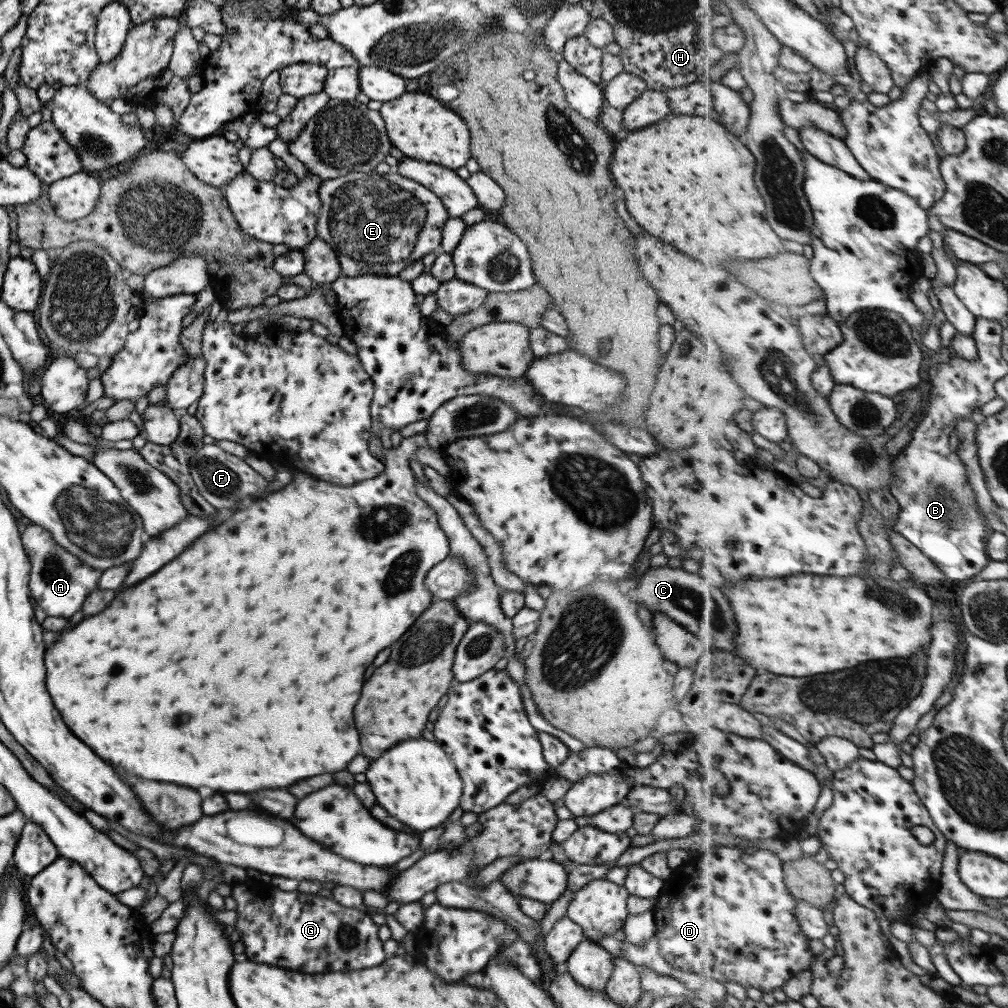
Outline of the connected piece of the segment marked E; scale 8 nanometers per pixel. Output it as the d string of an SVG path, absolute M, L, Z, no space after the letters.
M375 171L367 173L349 173L331 180L324 180L321 181L319 187L317 187L317 196L319 196L319 202L321 202L321 208L319 209L317 220L315 221L316 236L323 239L333 249L338 259L341 277L355 277L360 275L387 277L396 272L401 273L405 266L420 260L425 254L439 251L439 246L441 244L441 227L443 227L443 223L445 223L449 217L445 207L443 207L439 197L435 196L428 188L413 182L413 180L405 178L405 176L399 176L399 174L394 171L386 174L377 174Z

